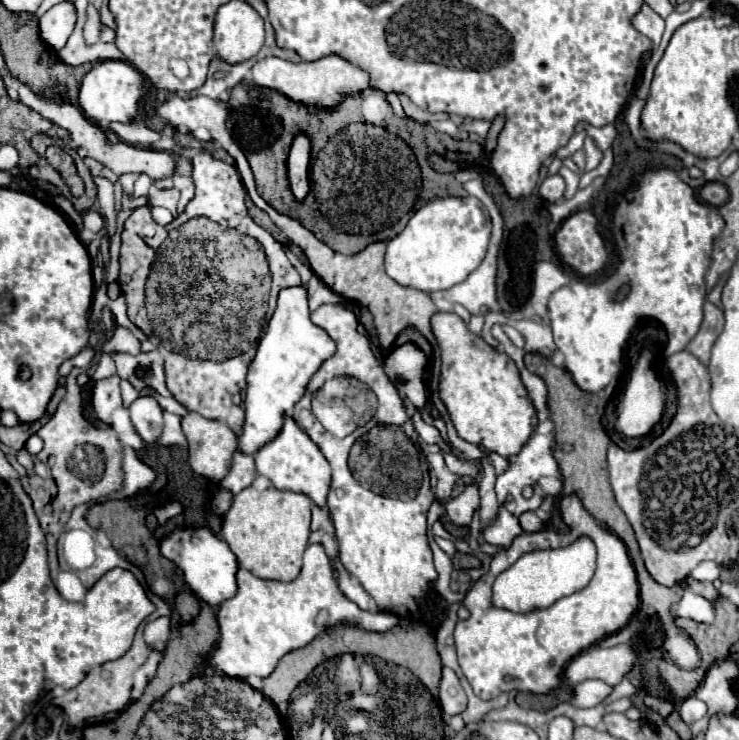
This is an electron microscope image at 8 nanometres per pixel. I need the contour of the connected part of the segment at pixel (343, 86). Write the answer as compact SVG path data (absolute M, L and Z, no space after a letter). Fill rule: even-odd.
M329 54L313 62L289 62L283 58L267 56L259 60L251 72L253 72L253 82L261 88L275 88L287 98L291 98L293 102L327 106L327 108L337 106L345 94L357 94L369 88L367 70L359 70L359 66L347 62L337 54Z

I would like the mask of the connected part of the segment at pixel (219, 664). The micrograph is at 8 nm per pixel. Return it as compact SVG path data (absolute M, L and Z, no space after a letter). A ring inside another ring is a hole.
M321 544L307 546L303 554L303 568L293 582L263 580L239 566L237 594L219 606L217 622L221 640L209 662L233 678L259 676L265 678L273 672L279 658L287 652L307 646L323 630L341 624L355 624L367 632L387 632L397 624L397 618L387 612L365 612L351 602L339 588L329 556ZM325 614L325 620L319 620Z

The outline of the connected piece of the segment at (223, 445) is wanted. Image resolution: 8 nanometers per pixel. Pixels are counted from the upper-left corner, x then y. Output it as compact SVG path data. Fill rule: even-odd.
M189 412L183 422L183 432L187 436L187 442L189 442L189 464L191 468L209 478L211 482L219 484L227 474L229 474L229 466L231 466L231 460L233 460L233 454L237 452L237 436L235 432L223 424L223 422L217 422L217 420L207 420L203 418L201 414L195 414L195 412Z

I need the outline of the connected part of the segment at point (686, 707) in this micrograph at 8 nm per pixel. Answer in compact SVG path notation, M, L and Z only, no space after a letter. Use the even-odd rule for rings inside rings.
M689 696L687 700L683 700L683 704L679 706L679 714L687 724L693 724L695 720L701 720L707 714L707 706L703 702L699 702L699 698Z

